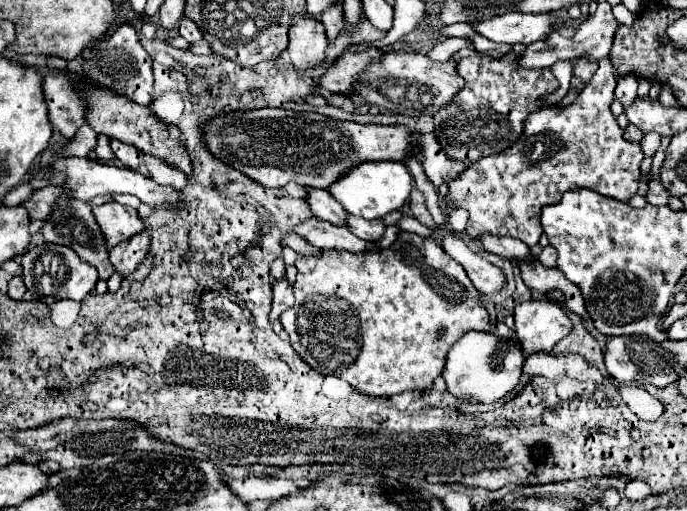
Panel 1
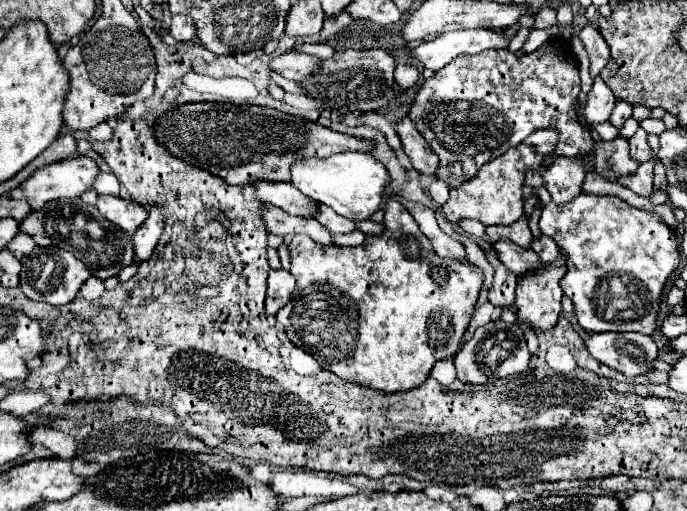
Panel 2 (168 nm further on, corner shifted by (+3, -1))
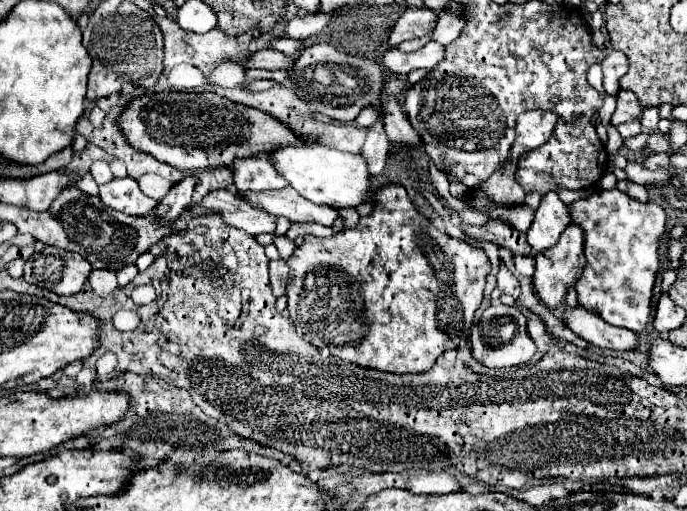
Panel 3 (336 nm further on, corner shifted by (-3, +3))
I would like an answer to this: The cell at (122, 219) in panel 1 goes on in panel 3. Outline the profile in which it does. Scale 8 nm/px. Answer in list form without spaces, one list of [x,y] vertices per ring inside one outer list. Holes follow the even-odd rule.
[[[130,176],[114,178],[112,182],[100,186],[98,196],[106,206],[130,216],[144,216],[158,204],[154,198],[144,196],[136,180]]]

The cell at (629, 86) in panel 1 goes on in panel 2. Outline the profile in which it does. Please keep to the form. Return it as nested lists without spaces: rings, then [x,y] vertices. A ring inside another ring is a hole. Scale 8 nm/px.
[[[618,100],[618,102],[616,102],[616,108],[614,108],[612,116],[610,116],[610,122],[612,122],[616,128],[620,128],[630,116],[632,116],[632,104]]]

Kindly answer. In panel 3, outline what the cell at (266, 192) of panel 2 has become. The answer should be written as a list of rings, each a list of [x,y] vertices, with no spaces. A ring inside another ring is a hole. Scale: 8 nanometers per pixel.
[[[236,158],[232,162],[234,186],[242,192],[262,192],[262,190],[280,190],[288,182],[276,172],[276,168],[264,158]]]

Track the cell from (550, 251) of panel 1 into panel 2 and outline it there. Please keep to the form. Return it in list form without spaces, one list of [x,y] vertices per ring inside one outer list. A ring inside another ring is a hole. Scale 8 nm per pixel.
[[[548,236],[534,238],[532,250],[536,250],[536,254],[540,256],[540,260],[542,260],[544,264],[552,264],[556,258],[560,258],[560,248],[558,248],[558,244],[556,244],[552,238],[548,238]]]

